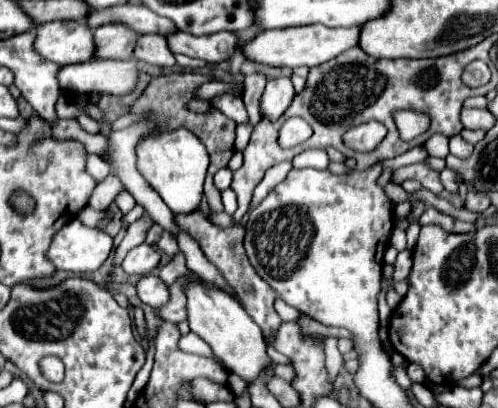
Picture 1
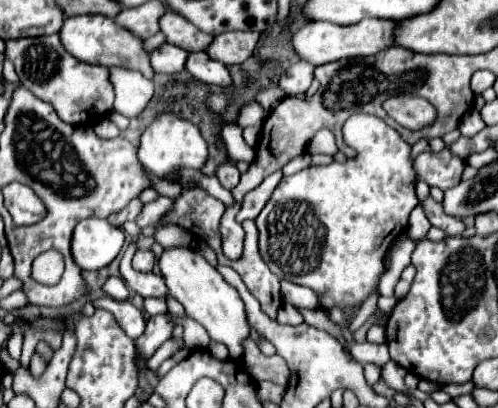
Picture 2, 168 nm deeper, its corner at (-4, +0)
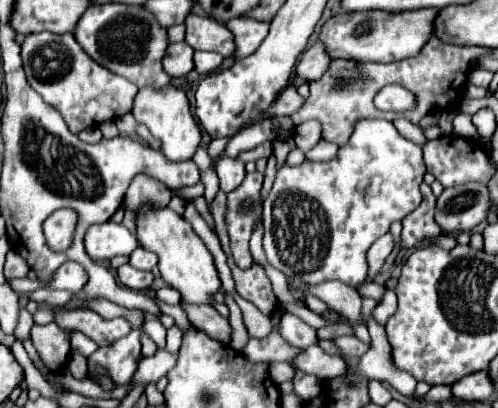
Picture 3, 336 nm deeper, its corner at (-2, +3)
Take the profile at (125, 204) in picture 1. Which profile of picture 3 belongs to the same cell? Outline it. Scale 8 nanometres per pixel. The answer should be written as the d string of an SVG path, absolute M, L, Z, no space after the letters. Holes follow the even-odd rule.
M122 265L122 267L118 267L118 279L128 289L146 291L152 287L154 275L150 271L138 271L132 265Z

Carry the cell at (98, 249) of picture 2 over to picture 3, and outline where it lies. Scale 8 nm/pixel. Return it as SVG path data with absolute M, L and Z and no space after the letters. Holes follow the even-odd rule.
M106 221L86 231L84 245L90 259L106 261L116 255L130 255L138 247L138 241L122 223Z

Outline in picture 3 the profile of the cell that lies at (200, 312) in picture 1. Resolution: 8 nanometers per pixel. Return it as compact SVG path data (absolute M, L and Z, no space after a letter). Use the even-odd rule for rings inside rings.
M142 207L136 215L136 229L138 229L138 243L144 249L150 249L158 255L158 269L162 279L180 293L180 301L184 305L212 305L216 293L220 291L222 283L218 271L214 267L212 255L202 243L202 239L192 231L190 223L186 223L178 213L172 209L152 211L150 207Z

